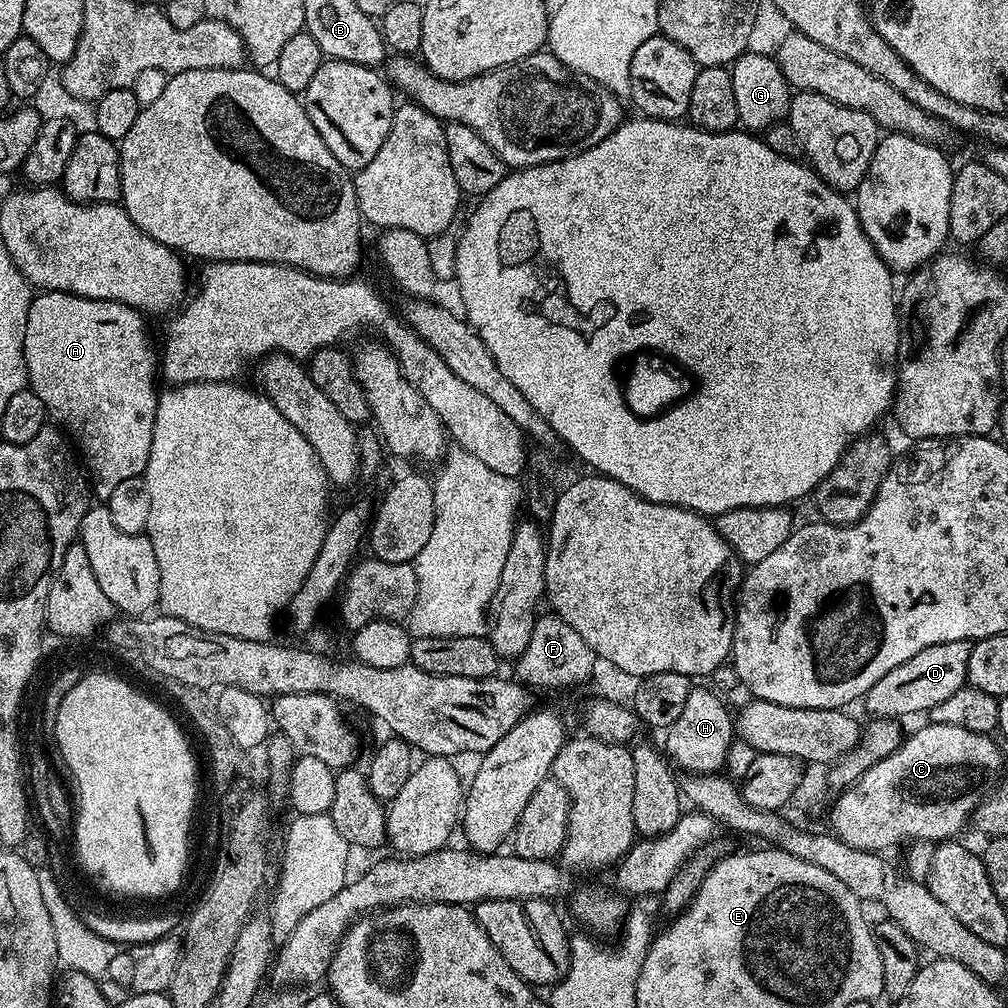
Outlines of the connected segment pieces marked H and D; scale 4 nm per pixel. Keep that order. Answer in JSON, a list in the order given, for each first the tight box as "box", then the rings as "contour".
[{"box":[663,686,734,774],"contour":[[[693,686],[678,722],[666,729],[663,751],[681,773],[716,774],[727,765],[728,751],[734,743],[734,716],[719,699],[723,700],[711,687]]]},{"box":[862,640,972,721],"contour":[[[966,640],[958,642],[942,642],[938,646],[926,646],[926,650],[918,650],[914,658],[906,658],[902,666],[894,666],[890,674],[882,674],[874,686],[862,698],[862,705],[872,718],[899,721],[900,716],[916,716],[927,714],[938,702],[950,698],[950,694],[958,694],[960,688],[968,684],[968,663],[972,644]]]}]

